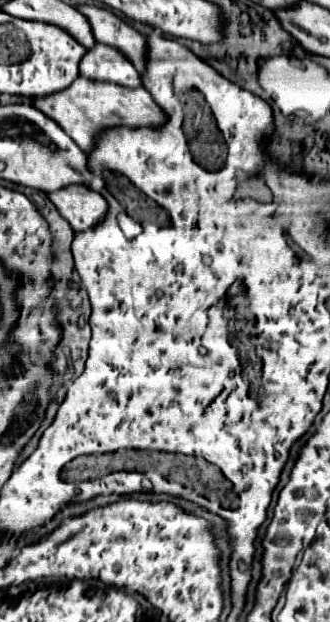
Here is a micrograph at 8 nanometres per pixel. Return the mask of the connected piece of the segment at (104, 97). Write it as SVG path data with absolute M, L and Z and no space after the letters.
M78 75L76 83L68 85L68 89L60 89L52 95L34 97L32 105L46 113L52 121L56 121L68 137L74 139L74 143L88 153L100 131L116 125L128 125L128 127L158 127L166 121L166 115L162 109L152 101L150 93L146 89L124 89L122 85L112 83L100 83L100 81L88 81L86 77Z

